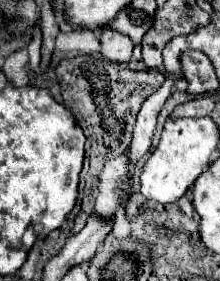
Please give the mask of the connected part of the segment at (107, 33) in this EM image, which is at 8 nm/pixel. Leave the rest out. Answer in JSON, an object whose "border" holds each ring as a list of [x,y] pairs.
{"border":[[[103,30],[101,34],[101,54],[111,62],[129,62],[133,54],[133,42],[115,30]]]}

